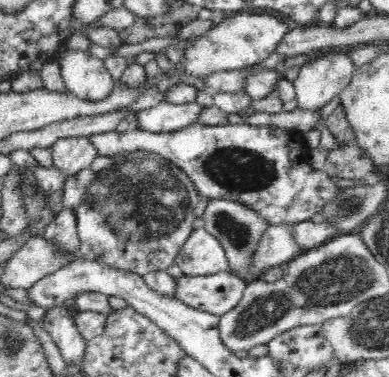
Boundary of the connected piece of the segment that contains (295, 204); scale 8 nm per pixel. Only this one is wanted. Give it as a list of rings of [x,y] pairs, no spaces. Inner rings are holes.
[[[194,123],[174,132],[150,132],[142,129],[129,129],[120,134],[115,130],[88,136],[100,156],[116,156],[122,152],[146,150],[166,159],[171,165],[181,169],[195,184],[202,196],[211,199],[233,200],[255,210],[268,224],[298,224],[318,214],[322,207],[333,201],[345,188],[337,187],[326,170],[314,170],[309,163],[311,149],[302,140],[300,132],[290,132],[274,125],[230,124],[206,126]]]

